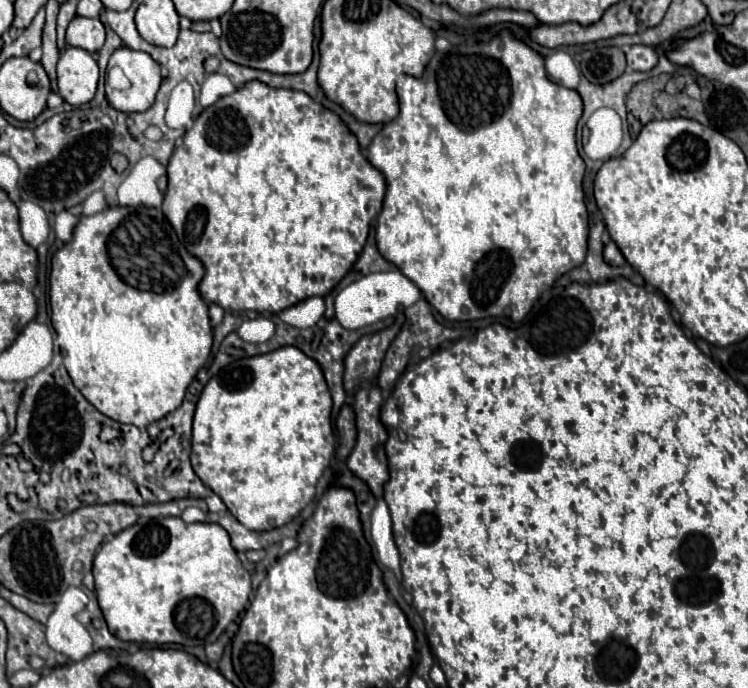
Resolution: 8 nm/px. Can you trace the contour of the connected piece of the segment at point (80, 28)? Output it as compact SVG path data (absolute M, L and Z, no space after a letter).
M74 17L66 29L66 43L96 53L104 45L104 25L100 19Z

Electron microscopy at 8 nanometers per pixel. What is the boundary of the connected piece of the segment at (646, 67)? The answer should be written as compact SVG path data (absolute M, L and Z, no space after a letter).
M632 45L626 53L626 61L634 71L650 71L658 63L658 51L648 45Z

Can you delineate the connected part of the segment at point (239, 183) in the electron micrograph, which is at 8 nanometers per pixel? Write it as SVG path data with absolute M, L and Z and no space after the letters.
M250 81L244 87L236 89L236 93L226 95L226 97L218 99L214 105L206 107L196 117L194 125L186 131L182 145L174 149L166 171L168 171L168 187L164 193L162 211L168 217L172 229L176 229L180 243L188 249L188 253L192 253L204 265L206 273L198 285L200 297L204 301L216 303L222 309L230 309L230 311L274 313L274 311L284 311L304 299L328 295L340 283L340 279L350 271L354 261L358 259L358 255L366 243L370 225L382 209L382 199L386 193L386 181L384 181L382 173L378 169L374 169L362 157L356 137L338 119L338 115L334 115L332 111L328 111L326 107L322 107L320 103L316 103L302 91L272 89L260 81Z

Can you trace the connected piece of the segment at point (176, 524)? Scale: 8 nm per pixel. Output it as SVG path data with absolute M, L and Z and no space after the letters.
M180 517L136 523L106 539L92 573L110 633L134 643L214 643L244 611L252 593L250 573L232 549L228 533L216 523L184 523Z

